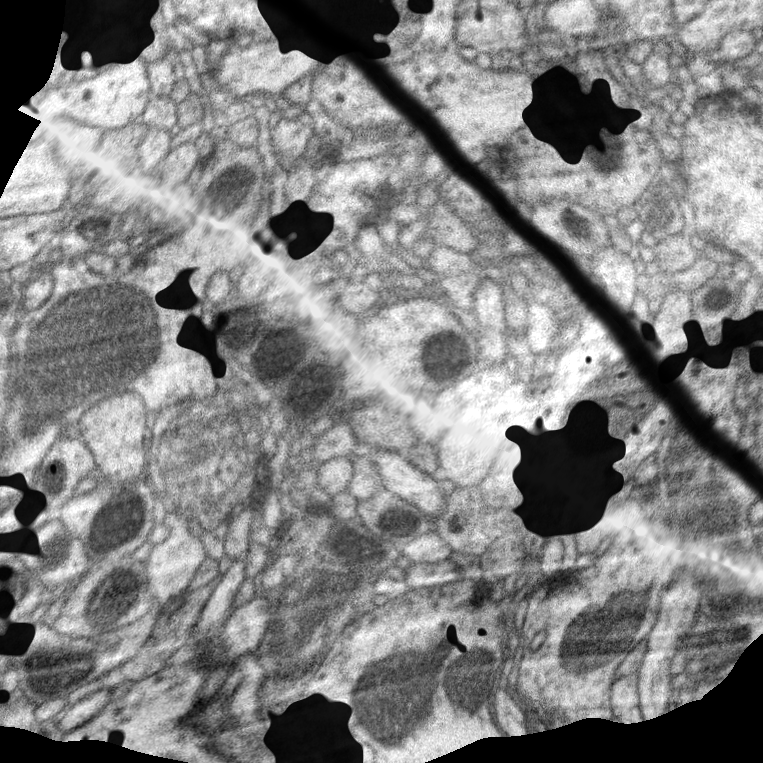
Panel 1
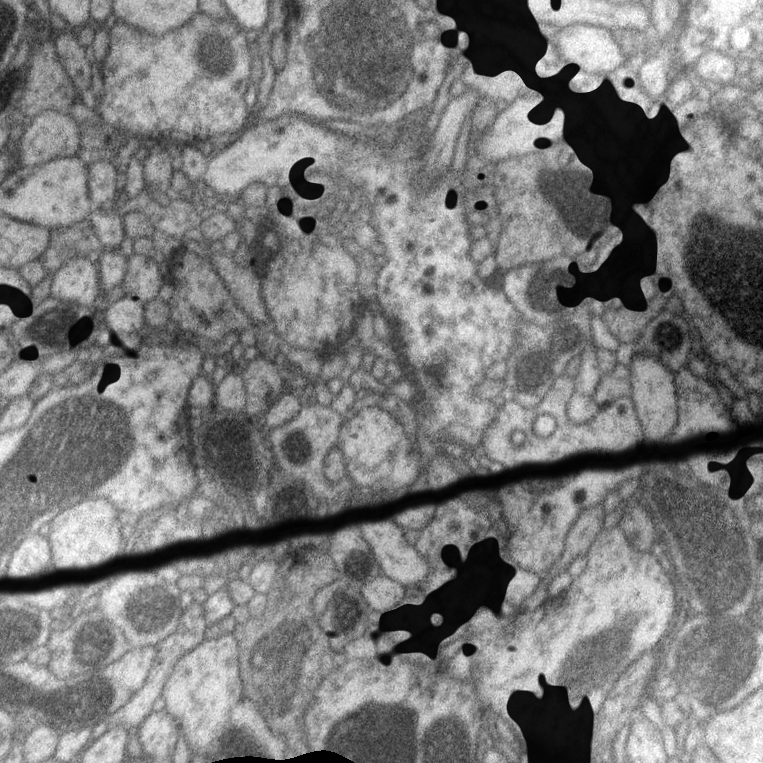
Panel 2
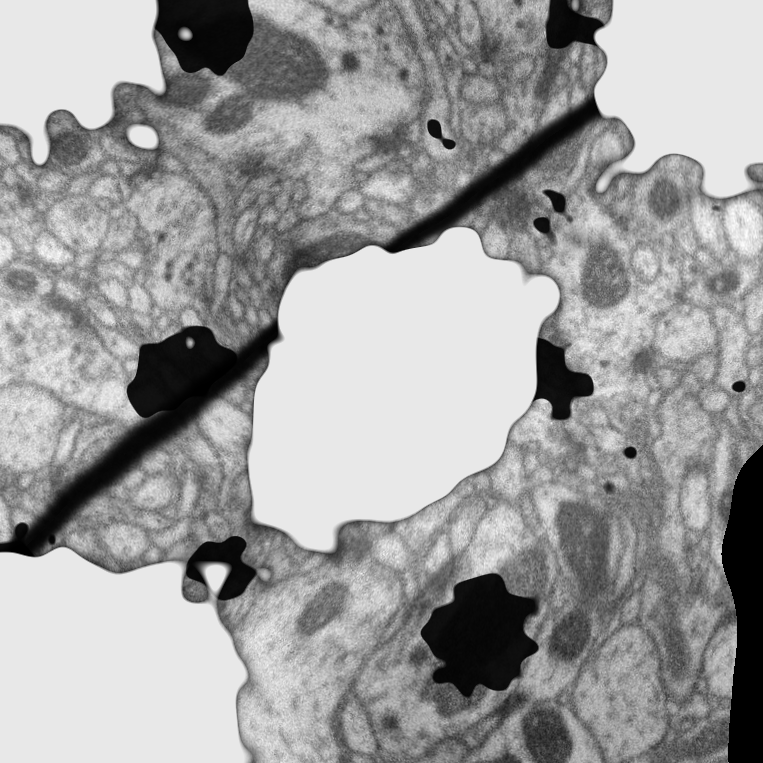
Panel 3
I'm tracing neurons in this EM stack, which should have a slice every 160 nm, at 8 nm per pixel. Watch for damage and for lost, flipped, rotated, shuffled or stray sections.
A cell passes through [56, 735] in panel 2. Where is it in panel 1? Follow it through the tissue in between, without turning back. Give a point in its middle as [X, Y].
[19, 720]

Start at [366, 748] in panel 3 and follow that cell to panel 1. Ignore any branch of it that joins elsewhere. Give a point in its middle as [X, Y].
[509, 716]

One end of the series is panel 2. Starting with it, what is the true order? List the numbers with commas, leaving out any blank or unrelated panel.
2, 1, 3

